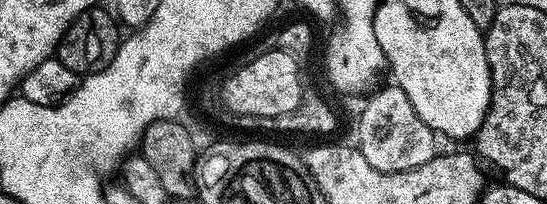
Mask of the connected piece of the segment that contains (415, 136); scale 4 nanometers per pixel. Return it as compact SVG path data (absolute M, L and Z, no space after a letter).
M395 84L380 89L358 118L357 147L370 166L383 172L401 172L425 165L437 155L437 133L428 127L411 105L406 92Z

